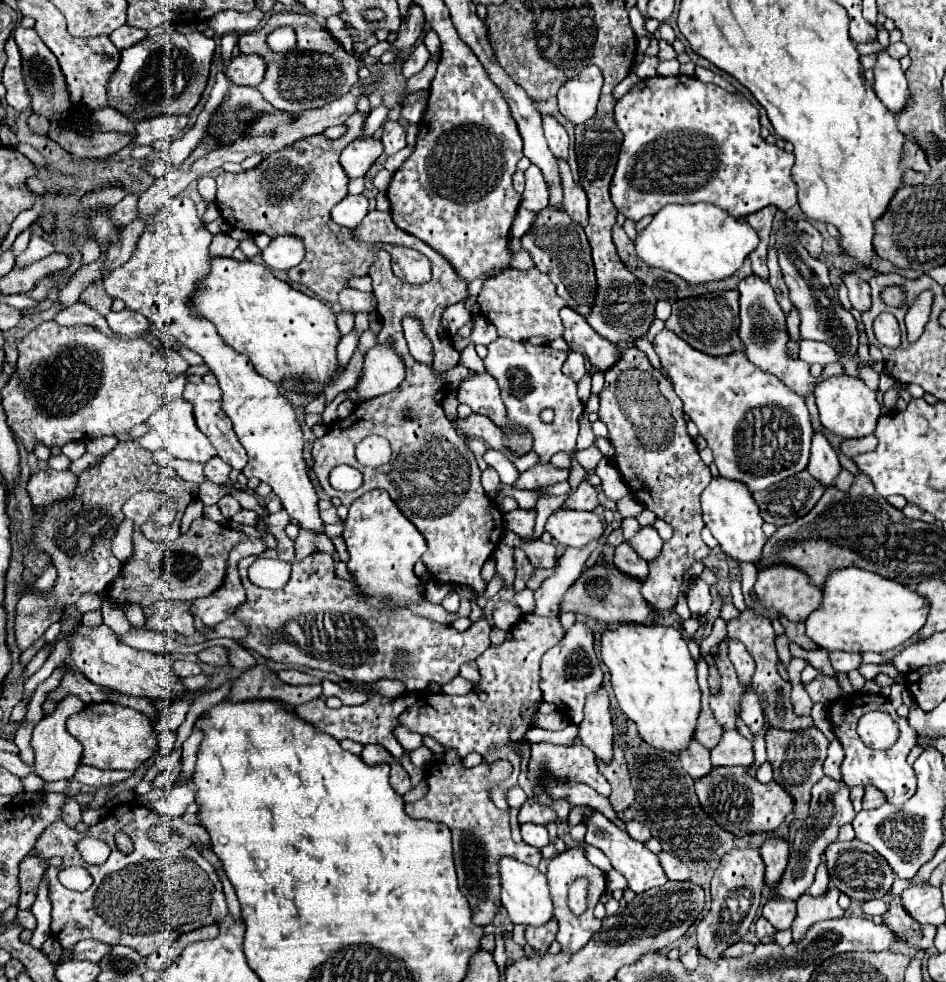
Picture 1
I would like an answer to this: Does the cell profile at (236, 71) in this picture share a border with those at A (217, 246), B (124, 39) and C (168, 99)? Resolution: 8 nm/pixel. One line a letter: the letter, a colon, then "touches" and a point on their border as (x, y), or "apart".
A: apart
B: apart
C: apart

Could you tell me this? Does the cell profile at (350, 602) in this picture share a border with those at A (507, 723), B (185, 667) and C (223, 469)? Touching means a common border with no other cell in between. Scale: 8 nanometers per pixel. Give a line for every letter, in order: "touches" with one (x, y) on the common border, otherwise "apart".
A: touches (415, 692)
B: apart
C: apart

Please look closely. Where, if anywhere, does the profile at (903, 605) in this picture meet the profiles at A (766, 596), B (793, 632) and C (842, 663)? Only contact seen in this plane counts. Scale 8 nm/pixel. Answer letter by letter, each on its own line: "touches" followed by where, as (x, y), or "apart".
A: touches (818, 607)
B: touches (809, 636)
C: touches (845, 651)

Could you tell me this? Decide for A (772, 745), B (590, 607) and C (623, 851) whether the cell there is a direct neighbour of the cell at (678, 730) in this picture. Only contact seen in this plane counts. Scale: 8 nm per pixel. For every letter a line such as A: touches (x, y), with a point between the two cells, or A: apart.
A: apart
B: touches (632, 623)
C: apart

